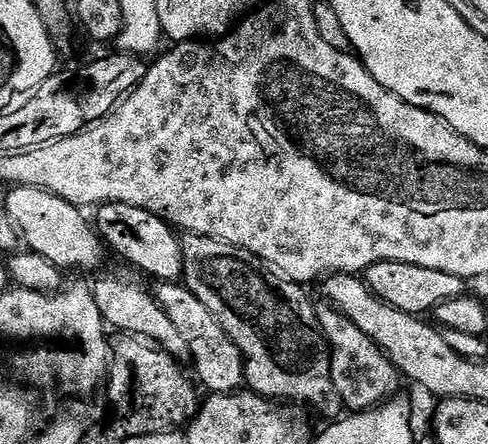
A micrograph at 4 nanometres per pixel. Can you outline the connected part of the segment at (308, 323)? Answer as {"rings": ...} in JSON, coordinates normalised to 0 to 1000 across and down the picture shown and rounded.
{"rings":[[[381,525],[371,536],[371,583],[375,642],[400,658],[400,667],[408,667],[408,676],[416,676],[424,694],[432,694],[432,712],[441,712],[441,721],[457,730],[465,757],[482,766],[490,793],[502,806],[502,856],[516,885],[561,901],[623,910],[627,917],[643,914],[654,930],[668,932],[674,946],[689,944],[701,930],[703,908],[678,856],[674,773],[658,750],[643,682],[633,682],[631,667],[617,655],[623,651],[611,637],[568,615],[537,581],[506,568],[494,554],[475,554],[447,536],[426,536],[414,527]]]}

